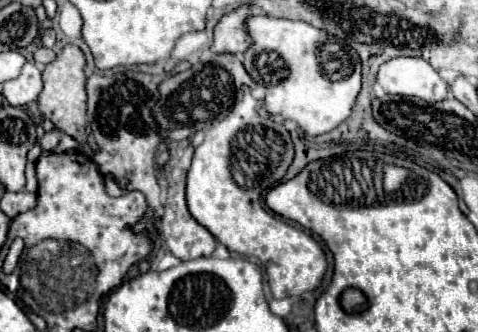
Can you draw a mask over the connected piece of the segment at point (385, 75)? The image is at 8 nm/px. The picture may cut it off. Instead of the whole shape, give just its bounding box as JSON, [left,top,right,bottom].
[378,58,448,102]

